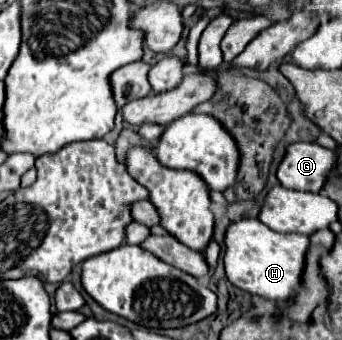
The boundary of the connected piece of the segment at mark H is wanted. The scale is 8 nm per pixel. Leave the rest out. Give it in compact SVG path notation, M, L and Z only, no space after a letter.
M256 218L234 222L226 230L226 256L224 256L226 276L234 286L250 294L274 302L288 300L296 296L296 292L300 290L308 246L310 246L308 236L274 232Z

